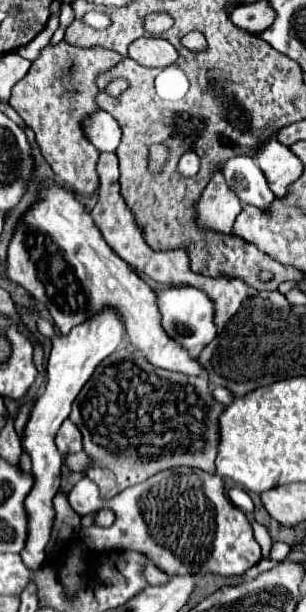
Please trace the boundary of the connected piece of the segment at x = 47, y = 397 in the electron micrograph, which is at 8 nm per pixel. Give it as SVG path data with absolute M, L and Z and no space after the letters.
M103 310L101 314L91 318L89 322L75 326L67 336L55 334L53 324L43 320L43 318L39 318L37 326L39 326L39 332L43 336L51 338L53 346L51 346L51 354L49 354L49 364L47 364L47 386L31 410L31 418L29 418L27 428L25 428L25 440L21 442L21 446L31 454L31 460L33 460L31 472L33 472L34 485L24 501L27 520L29 520L29 538L25 542L25 550L21 550L21 558L31 570L37 570L47 560L45 546L51 538L53 518L55 518L53 498L55 498L59 484L61 484L61 466L63 464L59 460L61 454L53 442L53 436L59 430L61 422L69 416L73 400L81 392L83 384L91 378L97 364L103 358L107 358L115 348L119 348L119 344L123 342L123 334L125 334L121 318L113 310Z

